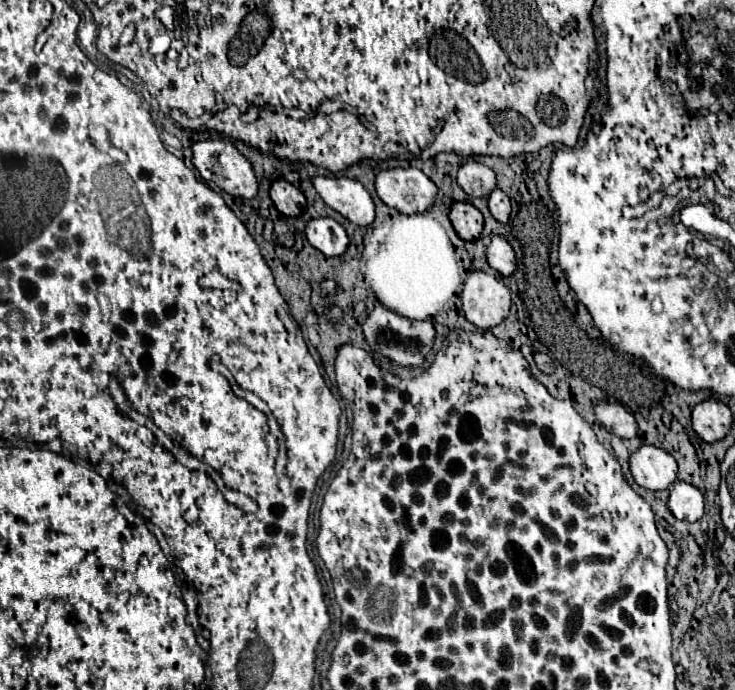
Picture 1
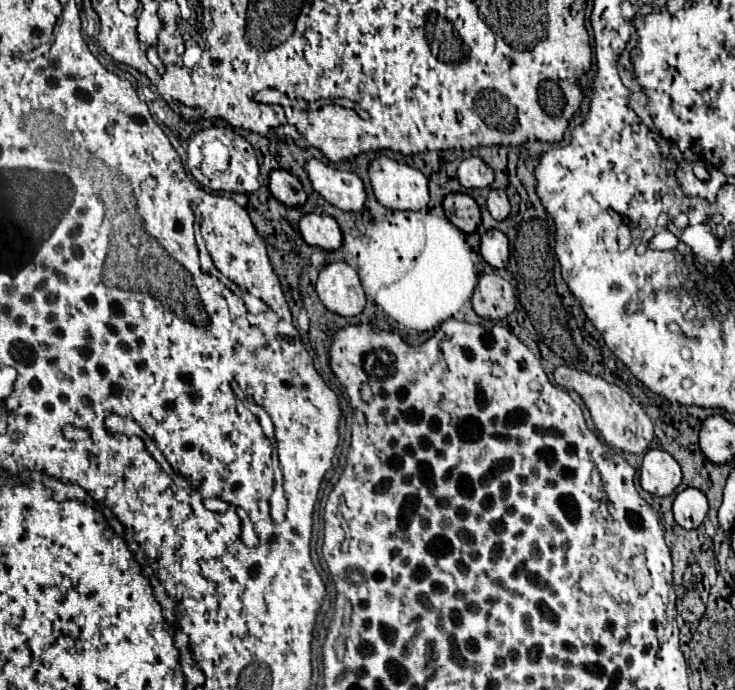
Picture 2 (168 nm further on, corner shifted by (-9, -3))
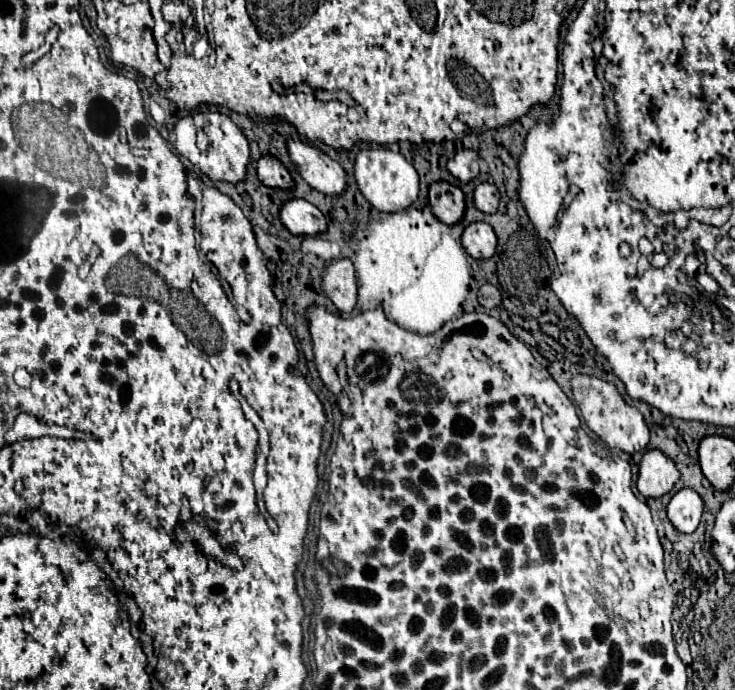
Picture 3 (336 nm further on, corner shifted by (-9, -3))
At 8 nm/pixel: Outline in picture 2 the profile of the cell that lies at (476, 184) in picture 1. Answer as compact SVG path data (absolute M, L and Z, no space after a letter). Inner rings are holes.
M478 156L462 160L456 176L464 188L486 188L494 182L494 170L488 164L484 164Z

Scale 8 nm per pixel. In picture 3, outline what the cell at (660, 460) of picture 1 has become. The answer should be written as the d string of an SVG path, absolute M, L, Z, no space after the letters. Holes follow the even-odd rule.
M648 450L640 460L638 472L638 492L648 498L662 498L666 492L674 488L680 472L672 458L662 454L660 450Z

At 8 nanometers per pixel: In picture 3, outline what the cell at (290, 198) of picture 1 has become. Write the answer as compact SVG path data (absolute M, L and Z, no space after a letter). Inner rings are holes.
M262 156L258 160L258 178L268 188L286 190L286 188L292 188L294 186L294 180L292 180L290 172L274 156Z

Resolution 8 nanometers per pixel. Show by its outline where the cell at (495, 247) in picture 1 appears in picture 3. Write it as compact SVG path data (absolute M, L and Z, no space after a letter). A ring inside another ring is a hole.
M474 222L470 226L466 226L464 234L462 234L462 246L466 248L466 252L472 258L492 258L496 254L496 246L498 246L498 238L492 230L492 226L484 224L484 222Z

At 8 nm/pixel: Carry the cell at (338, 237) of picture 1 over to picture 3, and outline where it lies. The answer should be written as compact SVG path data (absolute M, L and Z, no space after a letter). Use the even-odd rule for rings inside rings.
M290 200L280 208L280 220L292 234L308 234L316 236L326 232L328 220L326 216L306 200Z

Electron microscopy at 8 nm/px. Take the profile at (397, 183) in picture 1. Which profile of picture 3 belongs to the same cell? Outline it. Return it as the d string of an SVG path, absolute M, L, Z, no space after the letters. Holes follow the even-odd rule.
M388 148L362 150L356 156L354 176L366 200L380 212L400 212L418 200L418 172L400 152L392 152Z

